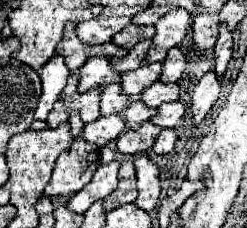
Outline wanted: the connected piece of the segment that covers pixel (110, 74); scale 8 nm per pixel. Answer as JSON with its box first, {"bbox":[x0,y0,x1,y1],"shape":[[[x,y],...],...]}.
{"bbox":[79,56,121,92],"shape":[[[101,56],[101,58],[91,58],[81,70],[79,70],[81,78],[79,78],[79,92],[87,92],[93,86],[109,86],[113,82],[121,80],[121,74],[111,66],[109,58]]]}

